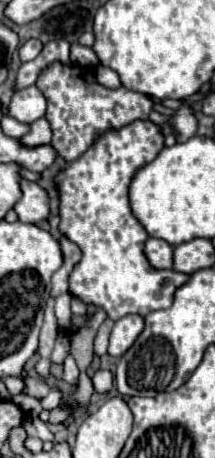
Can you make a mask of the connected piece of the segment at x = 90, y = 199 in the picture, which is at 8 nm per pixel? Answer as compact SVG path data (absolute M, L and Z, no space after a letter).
M135 120L123 128L111 128L99 134L87 152L83 152L77 160L67 162L67 166L59 170L53 178L59 192L59 216L61 216L59 230L81 250L81 260L69 274L69 292L85 304L101 306L111 320L119 320L127 314L147 316L153 310L169 308L169 302L173 302L173 290L177 290L177 286L185 284L189 278L187 274L175 270L157 270L149 264L143 252L145 240L149 236L131 214L127 198L129 182L135 170L151 162L163 146L165 138L159 124L153 124L151 120Z

